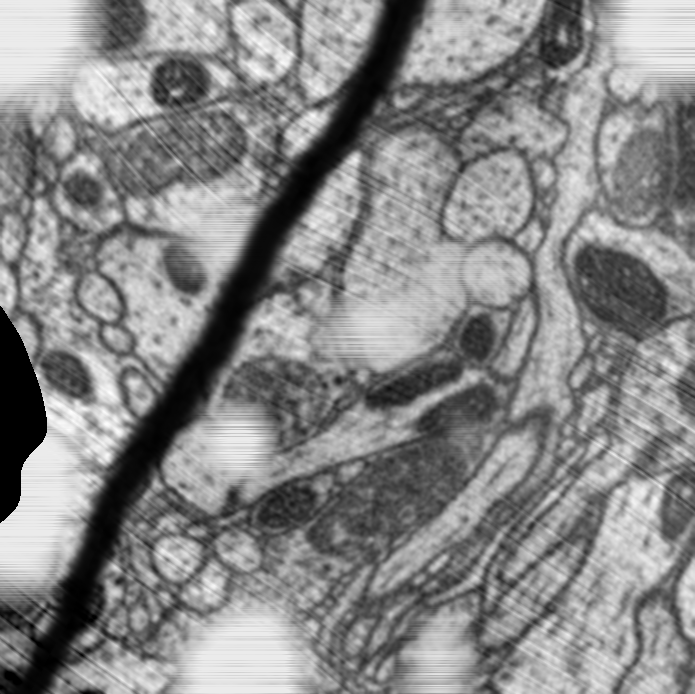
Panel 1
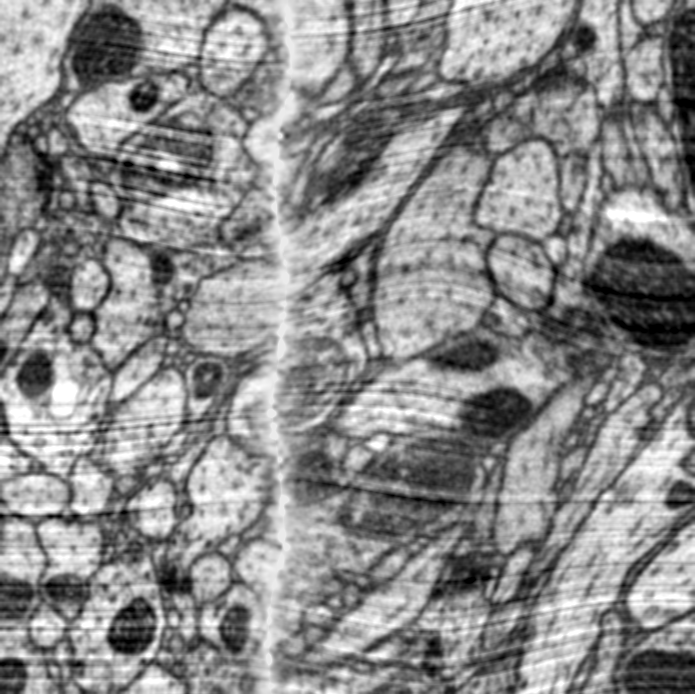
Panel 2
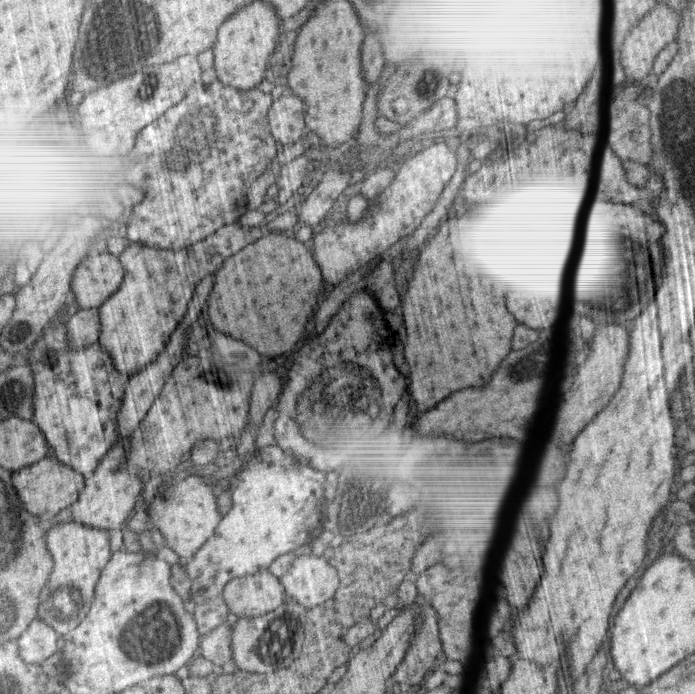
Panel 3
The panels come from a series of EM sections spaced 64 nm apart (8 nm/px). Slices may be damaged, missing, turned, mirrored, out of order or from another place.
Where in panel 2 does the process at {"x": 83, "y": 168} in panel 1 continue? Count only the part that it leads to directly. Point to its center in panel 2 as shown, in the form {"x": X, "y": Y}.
{"x": 106, "y": 203}

